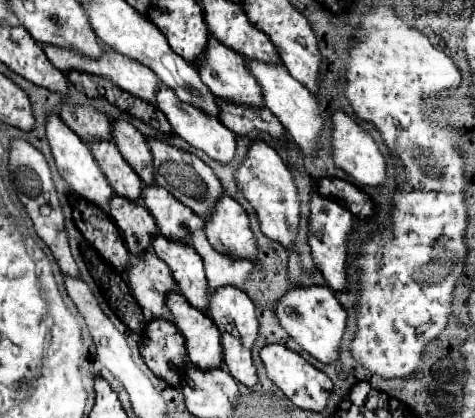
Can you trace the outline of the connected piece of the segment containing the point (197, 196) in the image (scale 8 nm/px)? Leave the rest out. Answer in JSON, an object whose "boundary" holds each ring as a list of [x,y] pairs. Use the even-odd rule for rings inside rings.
{"boundary":[[[146,138],[150,144],[150,152],[154,154],[154,178],[156,184],[166,188],[176,200],[180,200],[184,206],[192,208],[200,218],[208,220],[208,216],[212,214],[212,206],[216,204],[218,196],[222,194],[222,186],[218,182],[218,178],[214,176],[212,168],[206,166],[198,156],[194,156],[192,152],[180,150],[164,140],[158,138]]]}

